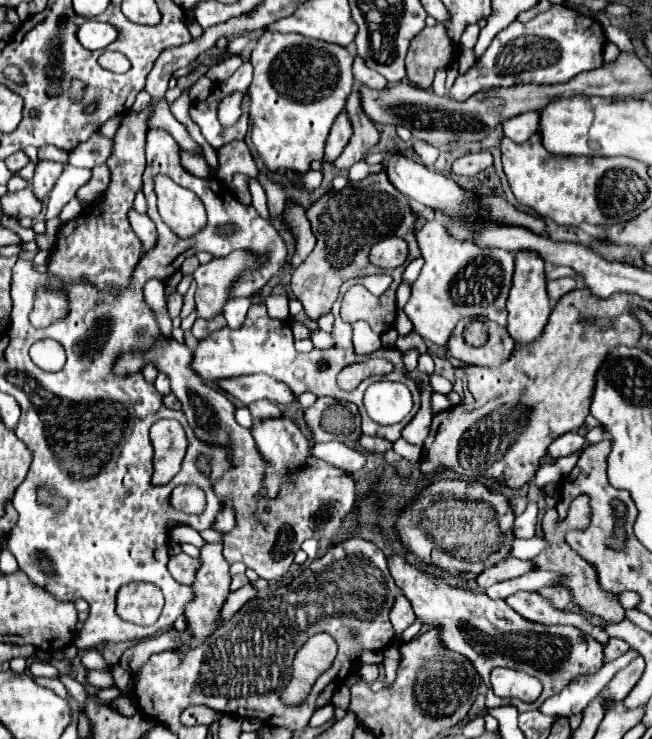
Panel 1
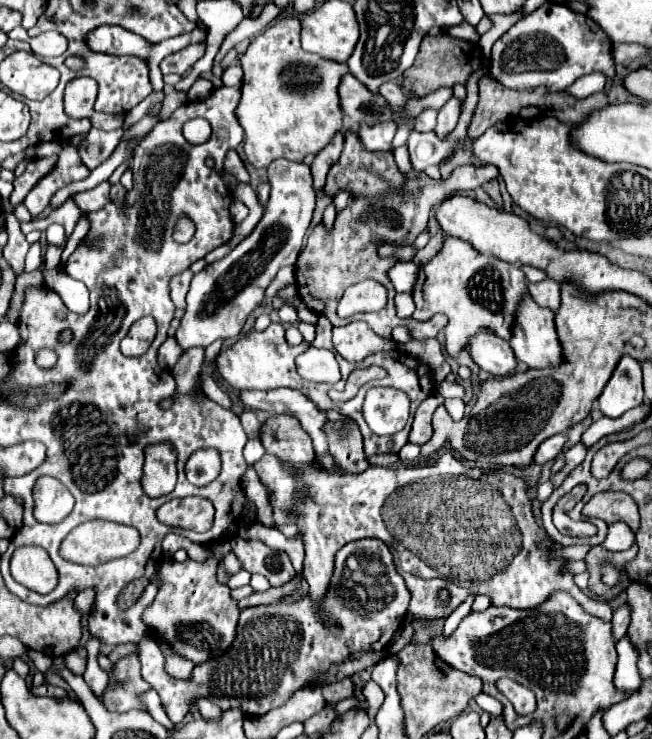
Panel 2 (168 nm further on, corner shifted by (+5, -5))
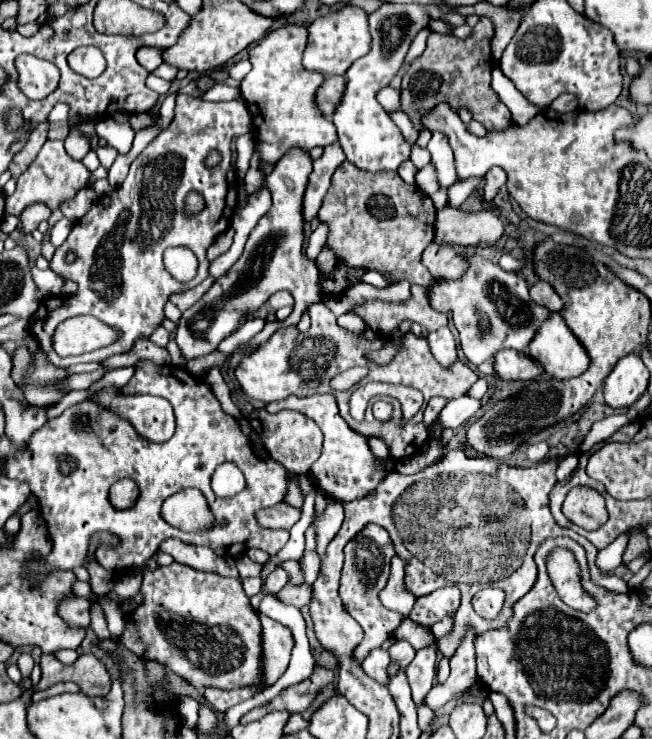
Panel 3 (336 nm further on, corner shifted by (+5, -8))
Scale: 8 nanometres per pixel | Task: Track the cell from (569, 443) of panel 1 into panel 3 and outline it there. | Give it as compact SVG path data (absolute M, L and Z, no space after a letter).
M538 442L538 444L532 444L528 450L526 450L526 458L530 462L540 462L544 460L548 454L548 444L546 442Z

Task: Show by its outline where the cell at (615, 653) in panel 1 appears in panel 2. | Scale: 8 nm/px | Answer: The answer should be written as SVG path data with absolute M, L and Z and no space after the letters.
M622 605L622 607L618 607L618 609L614 611L614 617L612 617L614 641L620 641L620 639L626 635L628 623L630 623L630 609L628 609L628 605Z

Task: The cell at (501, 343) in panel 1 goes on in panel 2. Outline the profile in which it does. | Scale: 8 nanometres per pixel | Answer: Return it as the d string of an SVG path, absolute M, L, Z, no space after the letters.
M478 333L474 337L468 339L466 345L470 357L474 359L474 363L494 375L494 377L502 377L508 375L516 369L516 357L508 345L508 341L496 337L494 333Z

